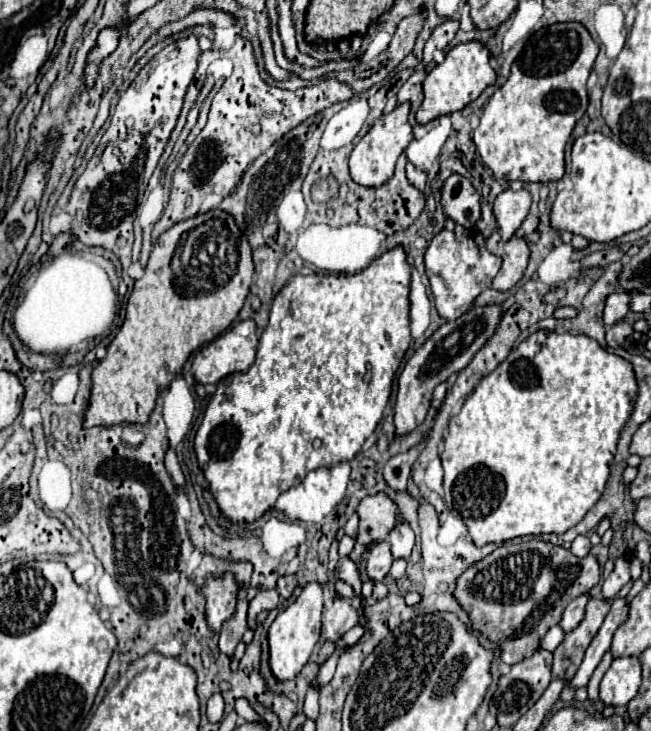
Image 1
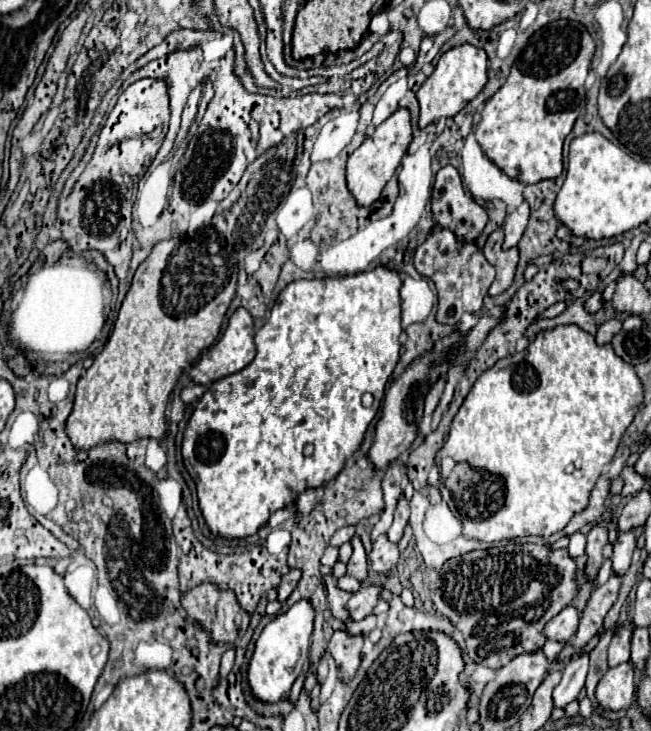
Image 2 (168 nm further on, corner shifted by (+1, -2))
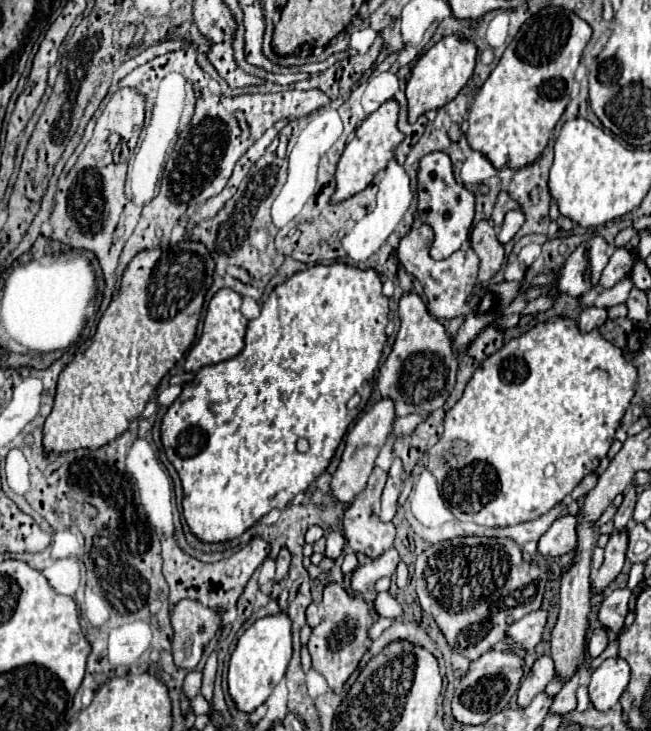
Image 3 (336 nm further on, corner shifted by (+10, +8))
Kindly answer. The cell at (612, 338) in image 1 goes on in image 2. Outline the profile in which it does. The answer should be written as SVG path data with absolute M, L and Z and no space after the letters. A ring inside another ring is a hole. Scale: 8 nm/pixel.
M608 320L604 322L600 328L598 328L598 334L596 334L596 342L598 344L610 344L612 338L622 330L622 322L620 320Z

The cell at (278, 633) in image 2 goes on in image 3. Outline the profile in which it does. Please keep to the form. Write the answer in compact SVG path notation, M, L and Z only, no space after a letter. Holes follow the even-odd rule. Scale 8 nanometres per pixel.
M279 612L275 616L261 618L253 626L249 626L231 654L229 676L227 676L229 694L237 710L245 714L255 712L255 708L269 698L273 688L285 676L289 660L291 660L291 620L287 618L287 614Z

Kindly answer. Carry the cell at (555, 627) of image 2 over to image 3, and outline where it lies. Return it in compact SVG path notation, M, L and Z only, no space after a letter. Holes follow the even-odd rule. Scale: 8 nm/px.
M543 610L531 612L513 626L509 626L509 630L505 630L505 638L517 646L523 646L529 652L539 644L545 622L547 622L547 612Z

